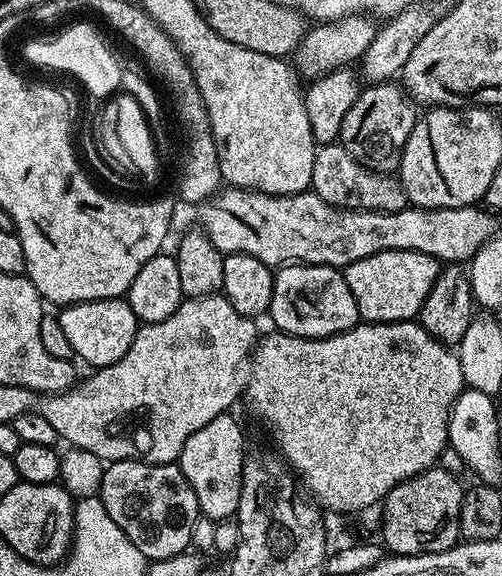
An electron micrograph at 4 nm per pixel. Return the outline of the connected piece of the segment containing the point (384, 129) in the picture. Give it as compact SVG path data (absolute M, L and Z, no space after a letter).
M371 83L366 86L368 88L363 87L356 102L352 102L352 110L344 114L340 137L340 143L352 154L352 158L372 170L391 174L399 171L402 151L420 115L410 93L401 83L396 83Z

